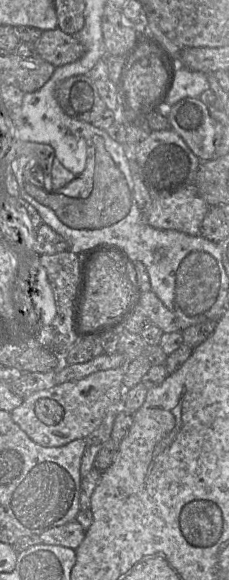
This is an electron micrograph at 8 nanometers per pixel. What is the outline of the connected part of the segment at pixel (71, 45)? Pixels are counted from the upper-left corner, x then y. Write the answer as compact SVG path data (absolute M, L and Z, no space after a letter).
M59 28L43 31L34 44L38 55L55 67L75 62L85 53L84 46L73 35Z

